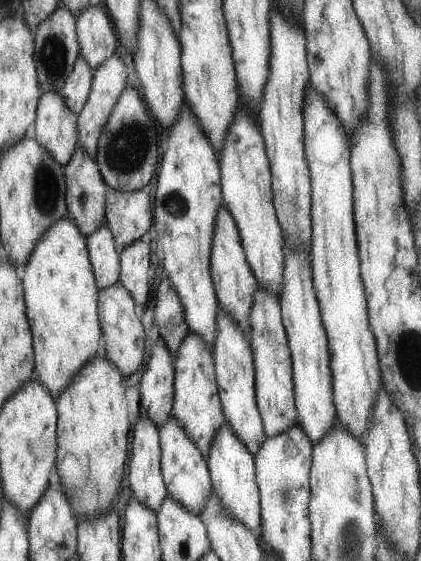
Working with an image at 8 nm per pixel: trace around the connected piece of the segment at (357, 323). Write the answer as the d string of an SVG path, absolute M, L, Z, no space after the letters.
M309 85L304 101L303 151L311 183L311 279L327 338L335 419L361 442L381 378L357 257L349 138L323 97Z

